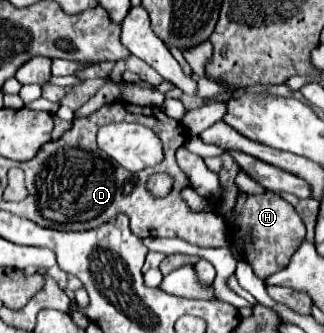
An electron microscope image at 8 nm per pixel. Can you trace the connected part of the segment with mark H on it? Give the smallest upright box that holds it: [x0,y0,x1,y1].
[233,192,305,280]

